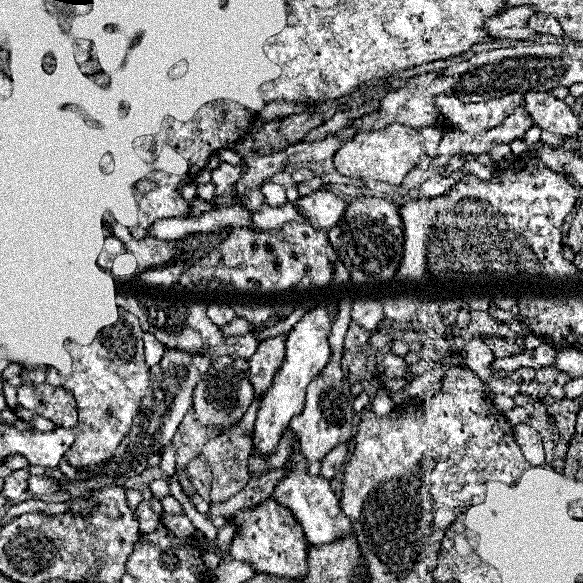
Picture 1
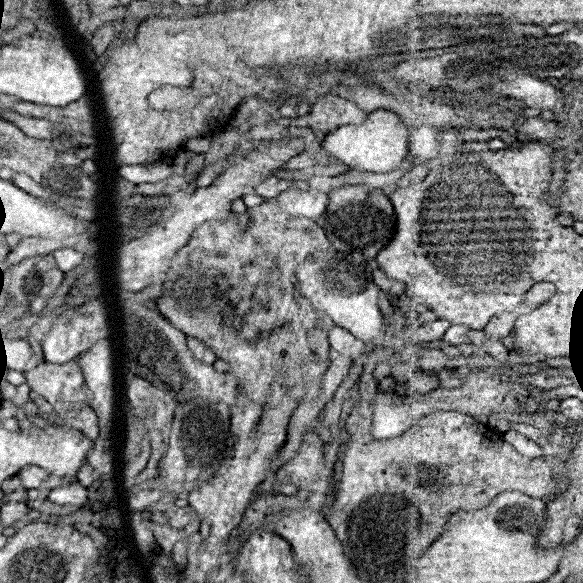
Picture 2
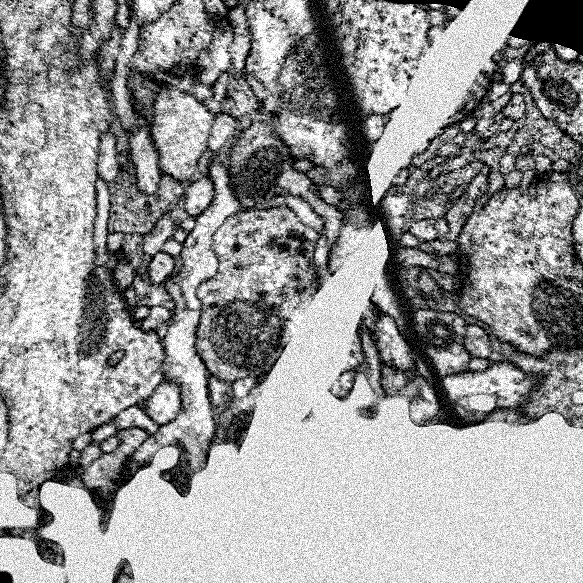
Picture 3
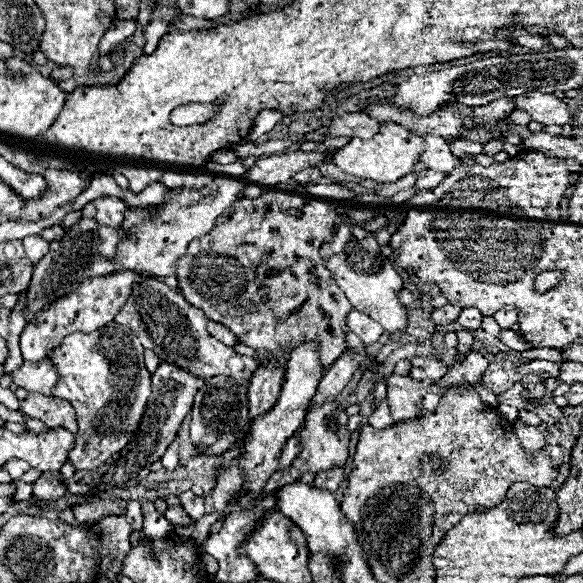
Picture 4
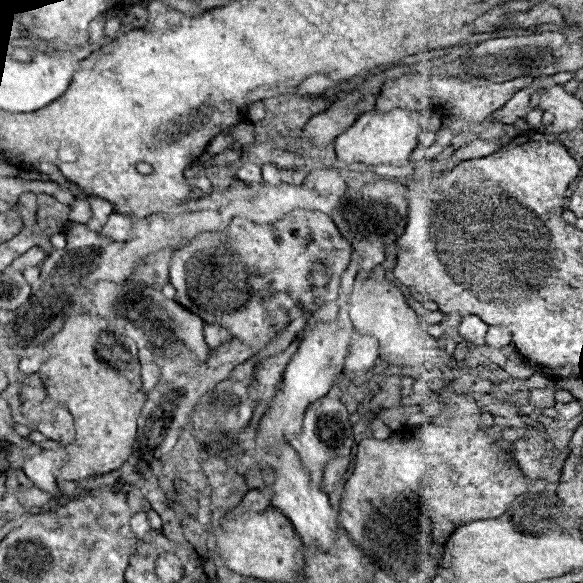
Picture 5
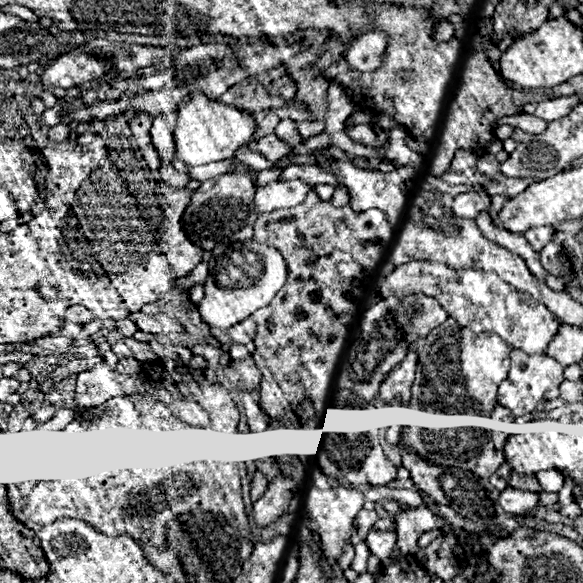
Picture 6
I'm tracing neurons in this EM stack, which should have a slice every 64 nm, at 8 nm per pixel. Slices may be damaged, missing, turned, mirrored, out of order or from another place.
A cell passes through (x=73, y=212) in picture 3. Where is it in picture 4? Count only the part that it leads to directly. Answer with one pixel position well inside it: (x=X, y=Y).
(x=120, y=139)

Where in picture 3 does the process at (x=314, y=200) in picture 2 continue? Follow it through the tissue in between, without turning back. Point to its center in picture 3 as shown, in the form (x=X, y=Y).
(x=200, y=195)

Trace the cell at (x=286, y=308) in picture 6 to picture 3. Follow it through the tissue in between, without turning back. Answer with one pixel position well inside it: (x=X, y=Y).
(x=260, y=301)

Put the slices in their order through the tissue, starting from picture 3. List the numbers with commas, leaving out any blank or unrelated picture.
3, 5, 1, 4, 2, 6

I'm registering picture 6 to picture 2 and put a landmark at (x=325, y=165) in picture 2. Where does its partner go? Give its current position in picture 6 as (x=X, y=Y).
(x=254, y=151)

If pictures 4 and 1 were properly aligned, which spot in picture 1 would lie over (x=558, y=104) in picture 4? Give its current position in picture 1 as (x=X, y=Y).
(x=559, y=104)

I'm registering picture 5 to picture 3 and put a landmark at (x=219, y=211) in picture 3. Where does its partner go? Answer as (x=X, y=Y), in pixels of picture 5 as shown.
(x=320, y=202)

